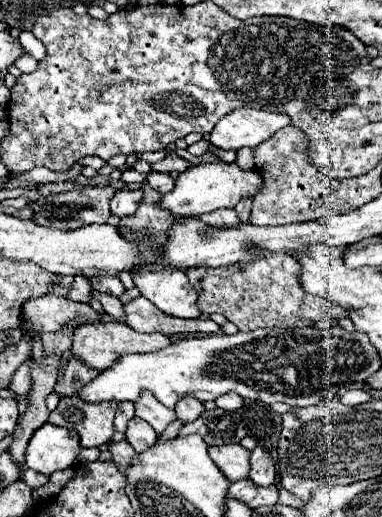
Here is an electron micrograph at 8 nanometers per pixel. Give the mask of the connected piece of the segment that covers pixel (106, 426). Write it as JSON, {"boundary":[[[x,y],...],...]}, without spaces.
{"boundary":[[[62,396],[56,410],[50,412],[48,422],[76,430],[80,444],[92,448],[108,444],[112,440],[114,410],[116,402],[88,404],[78,396]]]}

